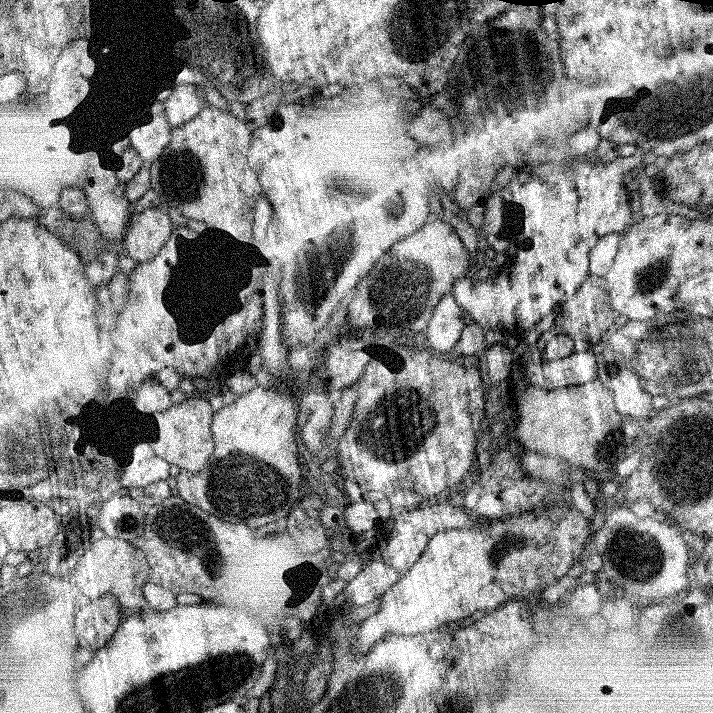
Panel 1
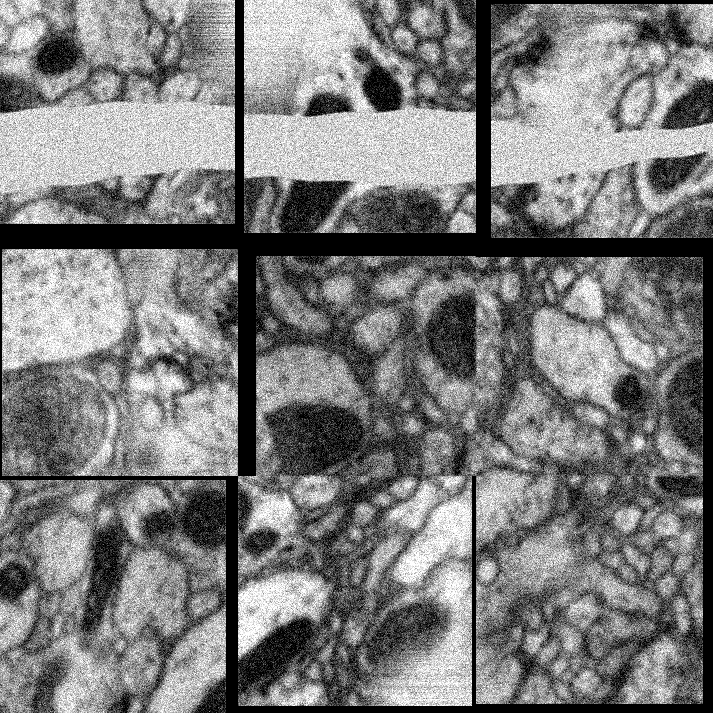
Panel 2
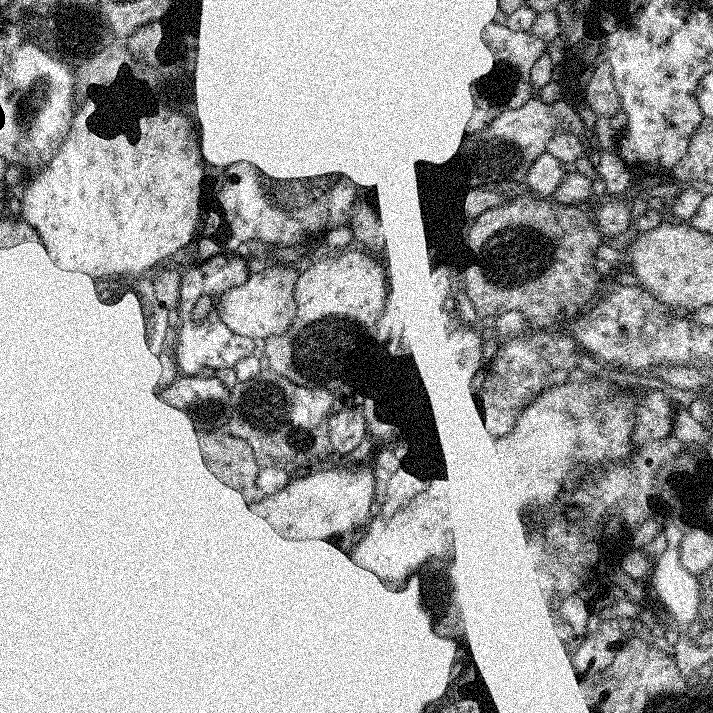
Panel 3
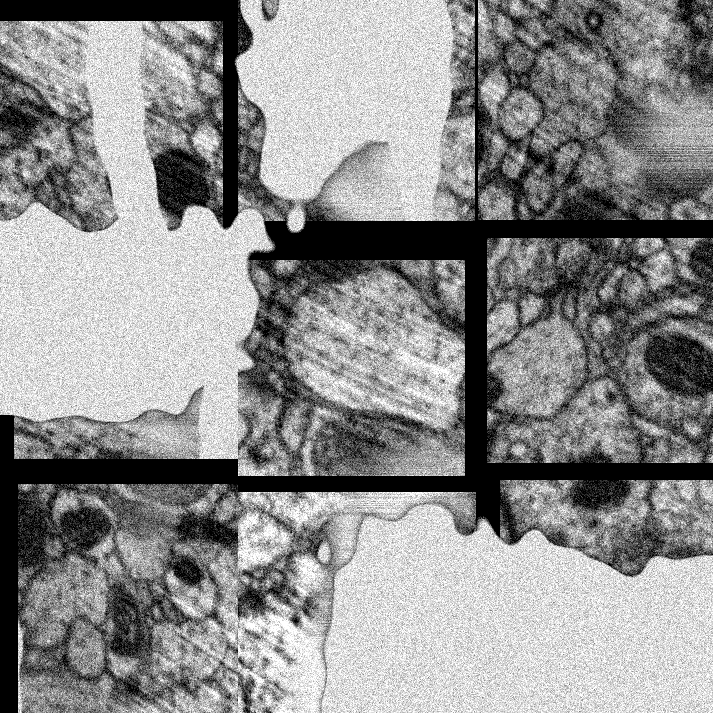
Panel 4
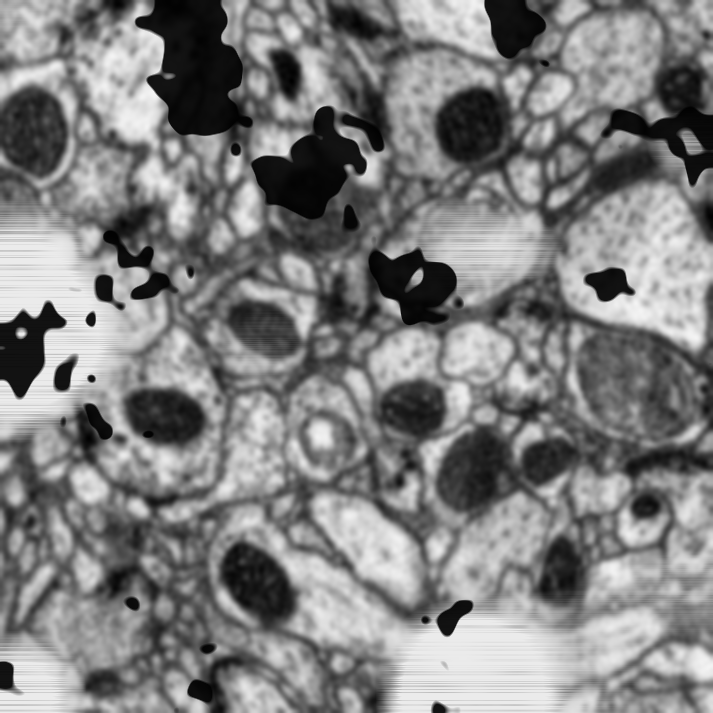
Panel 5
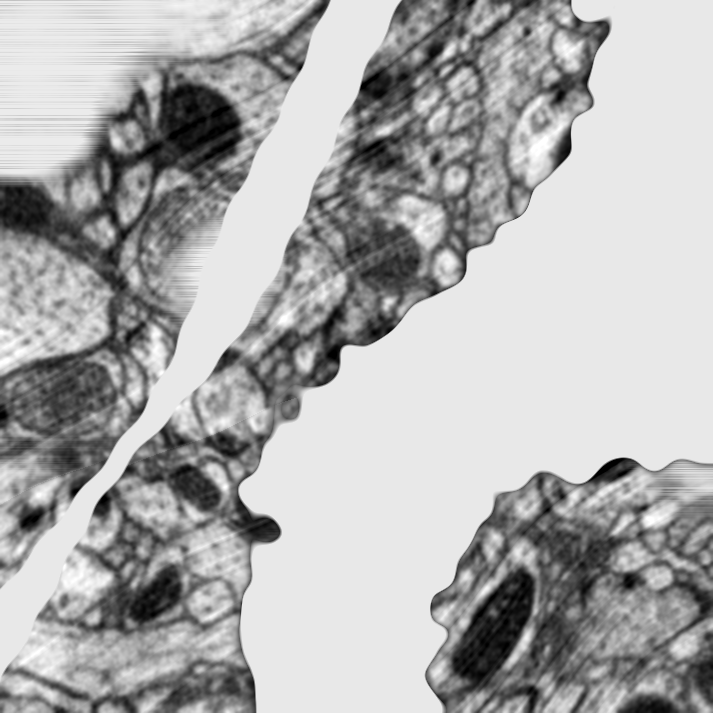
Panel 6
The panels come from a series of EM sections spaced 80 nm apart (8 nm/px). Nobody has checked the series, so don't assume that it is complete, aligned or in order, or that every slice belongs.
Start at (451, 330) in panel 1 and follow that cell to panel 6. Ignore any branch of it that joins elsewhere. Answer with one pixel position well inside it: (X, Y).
(448, 270)

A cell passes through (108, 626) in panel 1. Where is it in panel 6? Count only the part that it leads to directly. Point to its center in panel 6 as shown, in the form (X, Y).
(210, 602)

